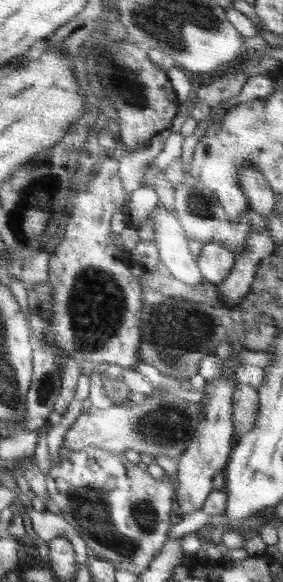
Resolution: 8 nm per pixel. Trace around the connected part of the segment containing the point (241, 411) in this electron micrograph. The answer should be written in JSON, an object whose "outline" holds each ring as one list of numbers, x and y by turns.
{"outline":[[238,384,233,395,233,429,240,439,252,432,259,411,259,391,250,385]]}

